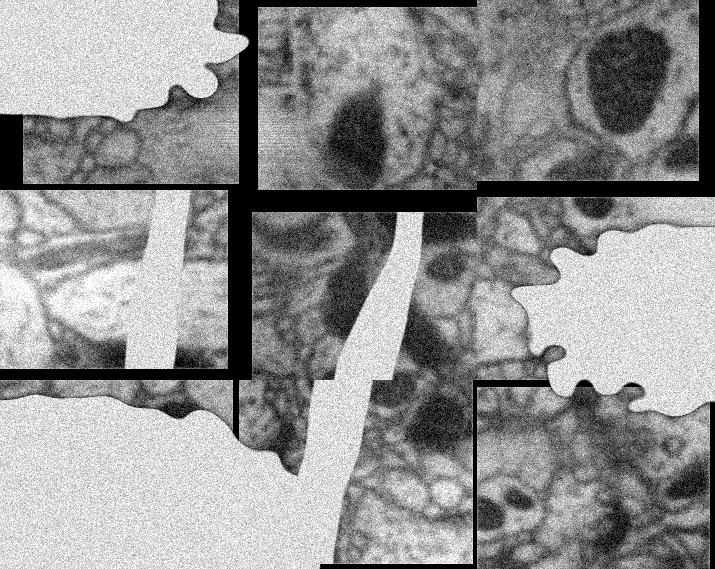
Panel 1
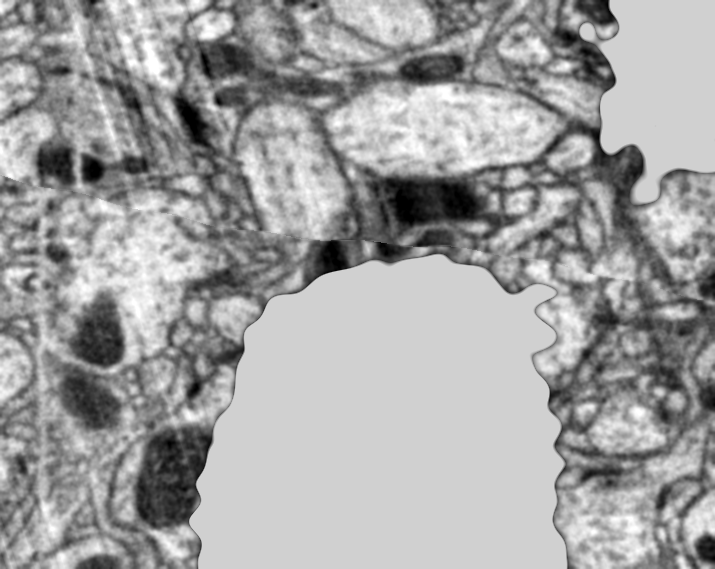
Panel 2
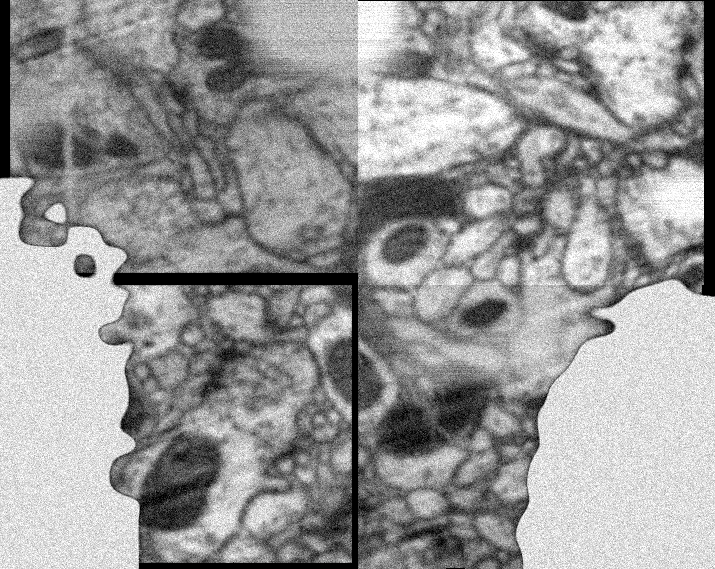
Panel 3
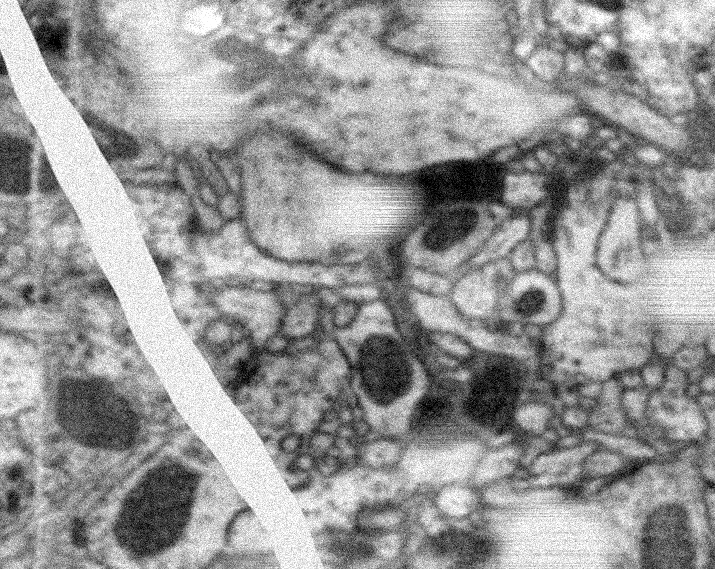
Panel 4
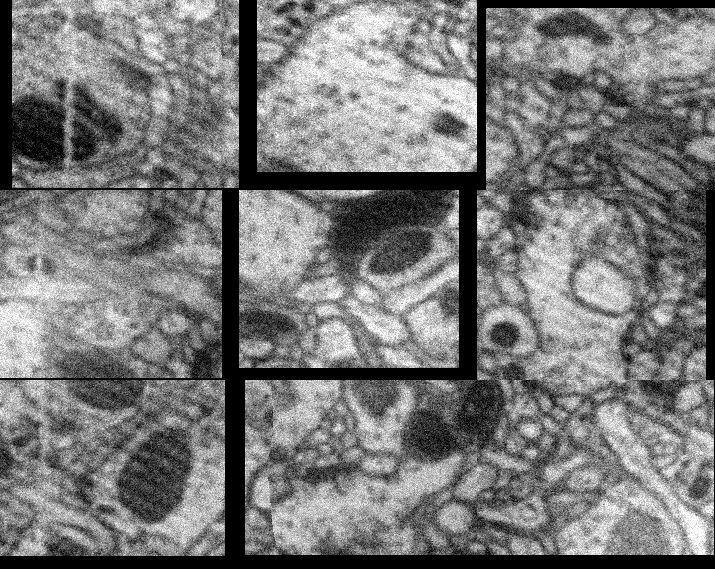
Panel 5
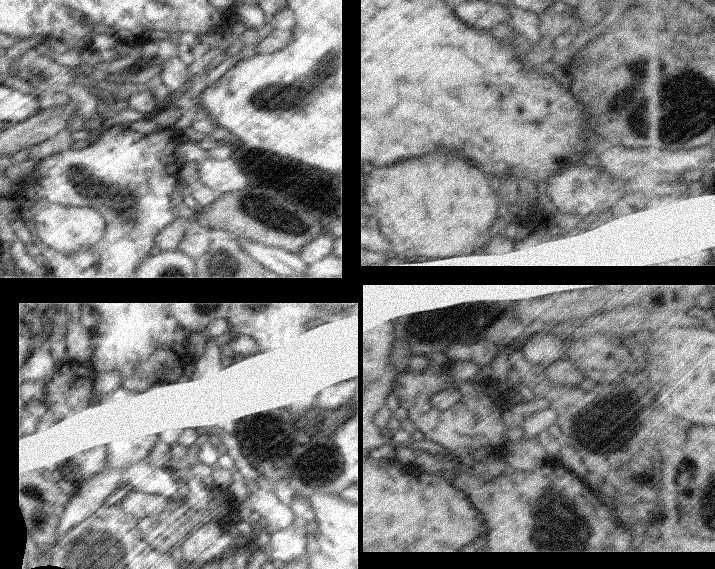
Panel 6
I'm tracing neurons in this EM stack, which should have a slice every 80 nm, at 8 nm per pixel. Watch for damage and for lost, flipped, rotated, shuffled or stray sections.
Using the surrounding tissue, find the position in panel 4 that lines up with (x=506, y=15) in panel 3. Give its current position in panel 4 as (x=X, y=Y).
(x=540, y=5)

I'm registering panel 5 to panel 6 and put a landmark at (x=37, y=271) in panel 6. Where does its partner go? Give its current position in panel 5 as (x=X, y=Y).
(x=645, y=329)

